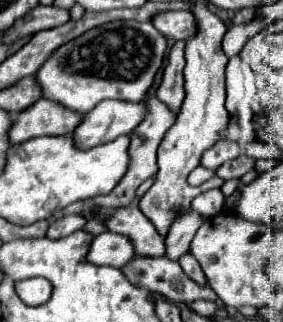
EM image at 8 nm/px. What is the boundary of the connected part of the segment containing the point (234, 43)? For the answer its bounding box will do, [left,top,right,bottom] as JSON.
[222,19,267,57]

